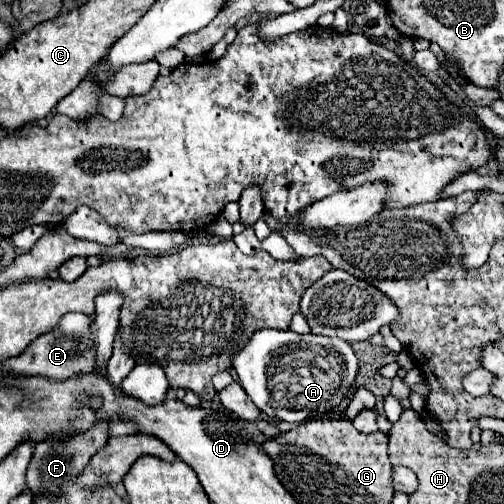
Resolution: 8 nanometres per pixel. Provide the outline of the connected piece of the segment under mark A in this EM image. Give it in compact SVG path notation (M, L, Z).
M259 330L251 336L249 344L235 354L233 370L237 372L239 384L245 388L247 396L255 406L269 418L285 420L289 424L301 424L303 420L321 416L341 404L345 390L349 390L359 372L359 360L351 344L339 338L327 338L317 334L295 334L291 330Z

